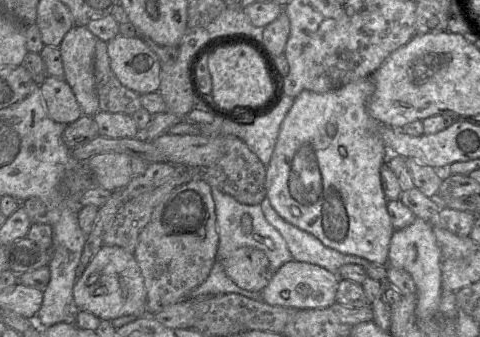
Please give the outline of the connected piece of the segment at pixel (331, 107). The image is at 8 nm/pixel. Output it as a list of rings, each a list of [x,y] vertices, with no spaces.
[[[370,76],[361,78],[354,82],[350,82],[342,87],[339,87],[338,89],[326,93],[316,93],[310,90],[302,91],[295,98],[292,108],[286,115],[281,125],[280,133],[271,161],[267,166],[266,191],[267,198],[269,199],[272,207],[282,218],[295,225],[296,227],[311,233],[317,237],[325,246],[335,249],[344,254],[359,256],[367,259],[372,263],[387,266],[389,246],[395,229],[393,227],[387,209],[388,200],[382,188],[380,171],[384,163],[381,161],[381,151],[378,151],[377,149],[379,146],[373,148],[368,143],[369,139],[367,137],[365,138],[360,132],[361,119],[366,119],[366,123],[369,123],[370,120],[375,120],[370,116],[367,110],[368,101],[373,95],[374,91],[375,84]]]

